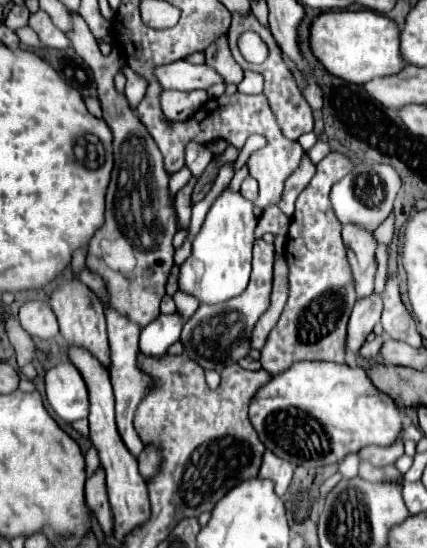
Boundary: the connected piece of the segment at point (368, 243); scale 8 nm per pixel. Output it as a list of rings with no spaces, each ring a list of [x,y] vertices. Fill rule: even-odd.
[[[344,226],[342,238],[344,238],[346,252],[348,252],[348,264],[350,264],[350,270],[354,276],[356,298],[360,300],[364,296],[370,296],[374,290],[376,242],[372,238],[372,232],[366,232],[356,226]]]

